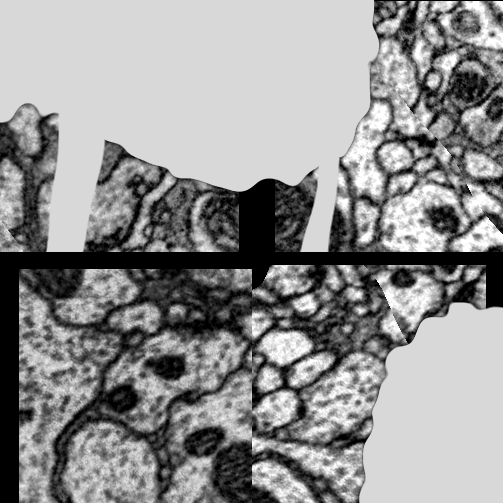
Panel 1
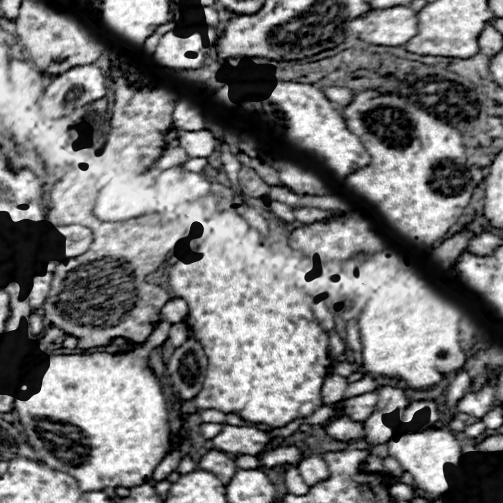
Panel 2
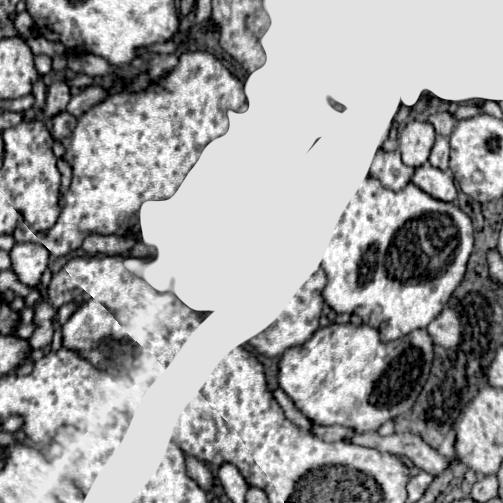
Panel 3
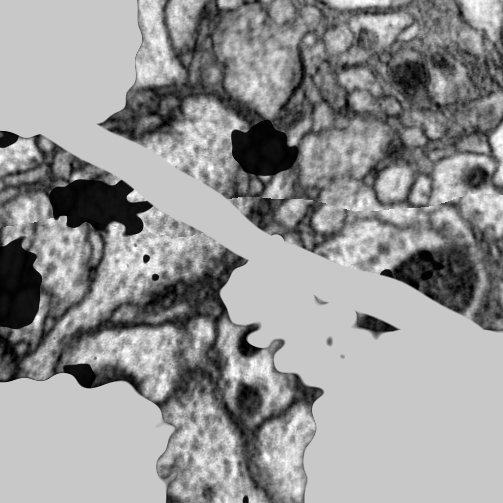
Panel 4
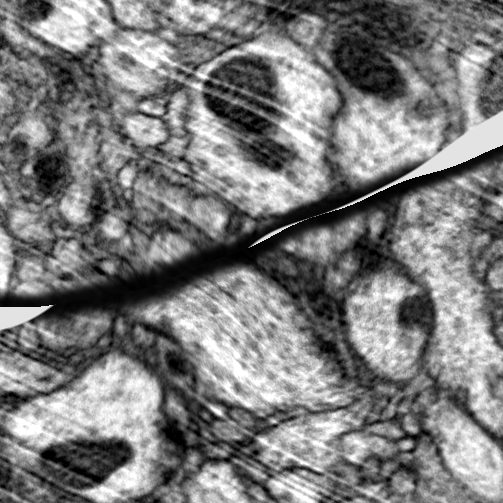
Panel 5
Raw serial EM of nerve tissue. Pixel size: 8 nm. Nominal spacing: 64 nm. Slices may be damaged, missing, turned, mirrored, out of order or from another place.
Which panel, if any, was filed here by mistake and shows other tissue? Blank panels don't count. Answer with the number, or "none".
none

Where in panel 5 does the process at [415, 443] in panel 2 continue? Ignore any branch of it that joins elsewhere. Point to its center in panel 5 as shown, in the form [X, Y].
[476, 457]

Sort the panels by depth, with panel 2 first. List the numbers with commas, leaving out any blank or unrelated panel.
2, 5, 3, 4, 1

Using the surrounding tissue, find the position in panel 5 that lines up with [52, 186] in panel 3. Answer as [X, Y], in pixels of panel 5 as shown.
[309, 419]

